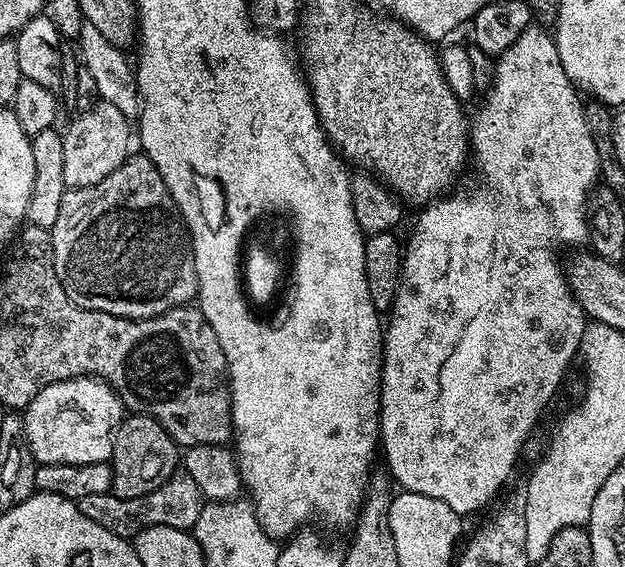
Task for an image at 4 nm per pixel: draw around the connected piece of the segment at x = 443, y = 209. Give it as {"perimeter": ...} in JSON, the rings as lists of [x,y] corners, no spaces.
{"perimeter":[[[529,25],[518,41],[514,41],[514,45],[510,45],[510,49],[503,51],[495,60],[494,74],[490,79],[492,88],[484,104],[470,115],[470,170],[455,190],[427,204],[421,210],[424,212],[417,217],[416,228],[408,243],[406,239],[402,251],[400,287],[396,290],[396,300],[390,312],[393,319],[389,323],[387,320],[382,331],[384,361],[380,368],[380,447],[382,459],[388,462],[386,470],[403,490],[422,493],[422,497],[434,497],[434,501],[446,501],[446,505],[450,505],[450,509],[461,517],[467,517],[471,511],[482,510],[496,494],[499,496],[505,490],[504,482],[511,477],[528,434],[535,429],[540,414],[555,397],[572,358],[577,358],[586,326],[584,310],[570,289],[565,268],[556,260],[556,250],[572,247],[575,243],[583,244],[587,240],[586,201],[589,191],[598,183],[598,149],[594,149],[590,129],[586,129],[581,96],[566,77],[566,69],[562,69],[555,38],[536,26]]]}

